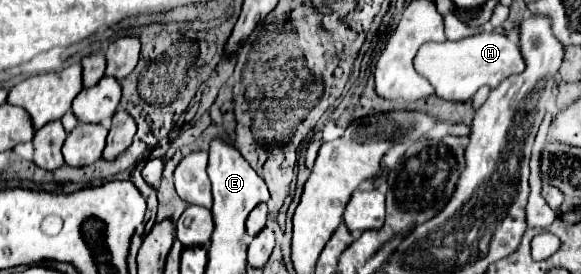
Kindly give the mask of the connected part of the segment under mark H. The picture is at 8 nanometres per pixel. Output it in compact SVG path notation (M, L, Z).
M483 31L459 41L425 43L421 45L415 57L415 71L433 85L439 97L451 101L467 101L483 85L495 89L503 79L507 79L513 73L521 73L523 69L525 61L519 53L519 45L505 37L503 33L495 31Z

